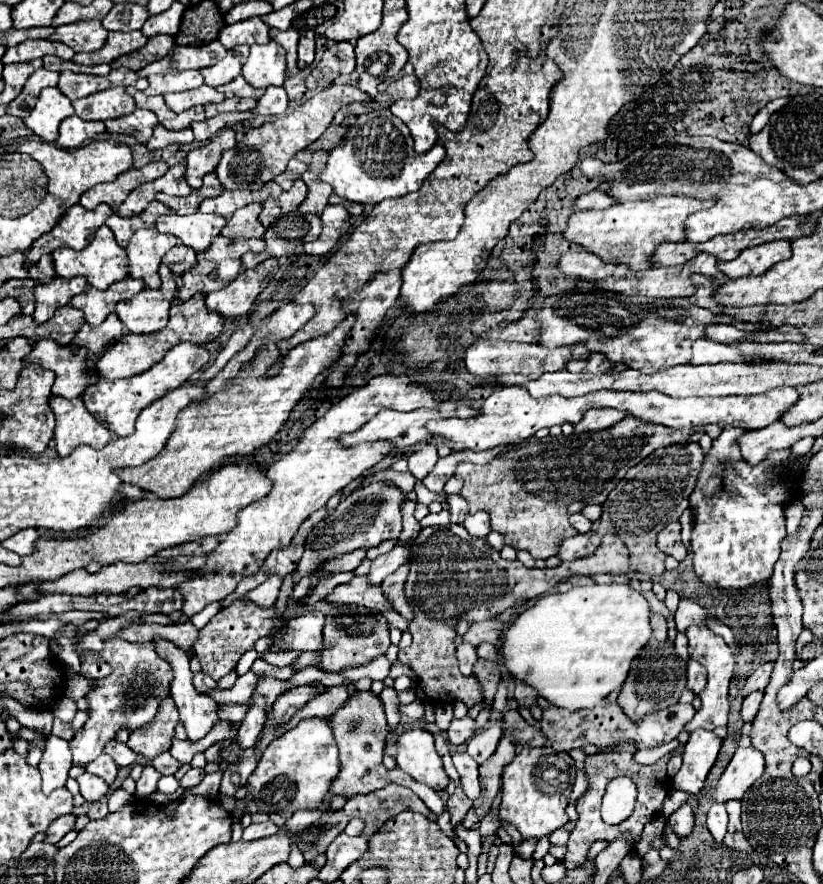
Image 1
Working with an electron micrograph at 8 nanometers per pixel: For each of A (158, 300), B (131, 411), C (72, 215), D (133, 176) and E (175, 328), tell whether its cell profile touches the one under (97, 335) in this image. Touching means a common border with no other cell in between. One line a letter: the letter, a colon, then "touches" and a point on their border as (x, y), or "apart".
A: touches (120, 320)
B: apart
C: apart
D: apart
E: touches (112, 343)

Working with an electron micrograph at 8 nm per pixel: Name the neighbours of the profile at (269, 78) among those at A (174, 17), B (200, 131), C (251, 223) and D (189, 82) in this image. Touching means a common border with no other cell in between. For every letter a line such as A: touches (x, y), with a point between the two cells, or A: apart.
A: apart
B: apart
C: apart
D: apart

